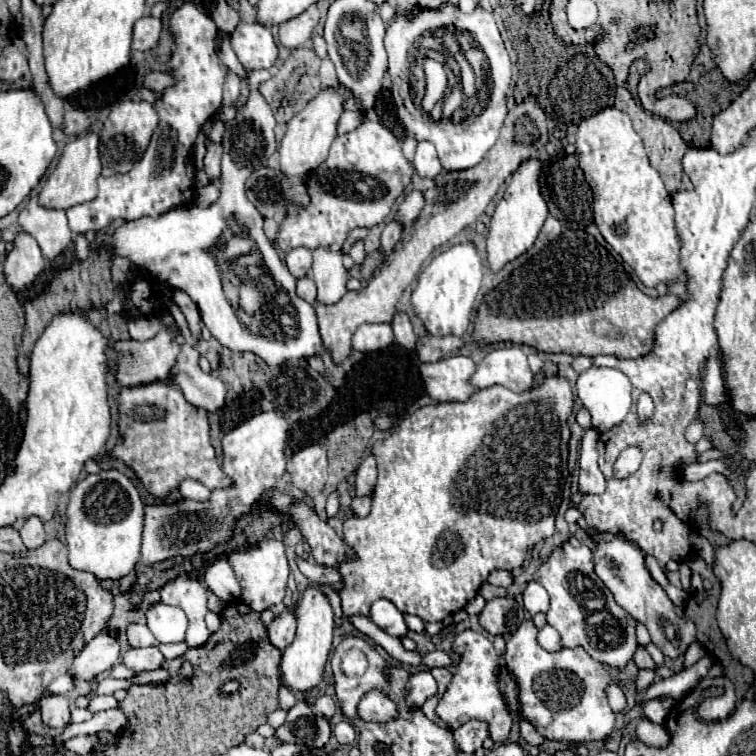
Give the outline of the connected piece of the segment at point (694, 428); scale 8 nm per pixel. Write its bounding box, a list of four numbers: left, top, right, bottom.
[685,422,703,444]

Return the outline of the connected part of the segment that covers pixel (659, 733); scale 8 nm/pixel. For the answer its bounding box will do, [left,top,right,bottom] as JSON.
[637,718,669,748]

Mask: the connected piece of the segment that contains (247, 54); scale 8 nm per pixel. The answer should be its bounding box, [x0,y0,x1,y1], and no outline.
[231,22,277,70]

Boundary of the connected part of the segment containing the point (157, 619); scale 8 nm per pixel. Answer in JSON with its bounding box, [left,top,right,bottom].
[145,602,187,644]

